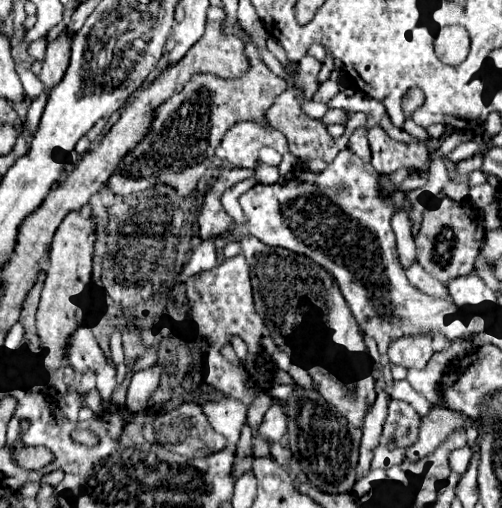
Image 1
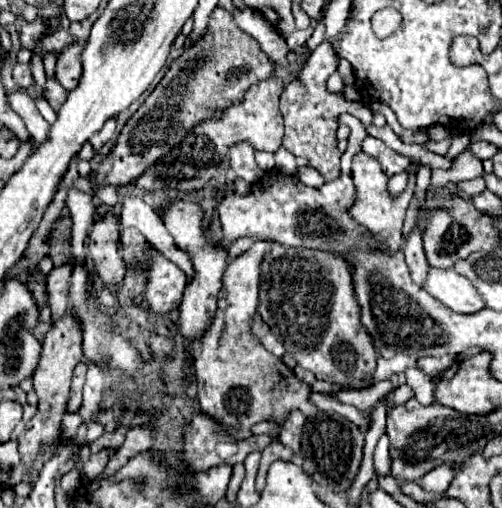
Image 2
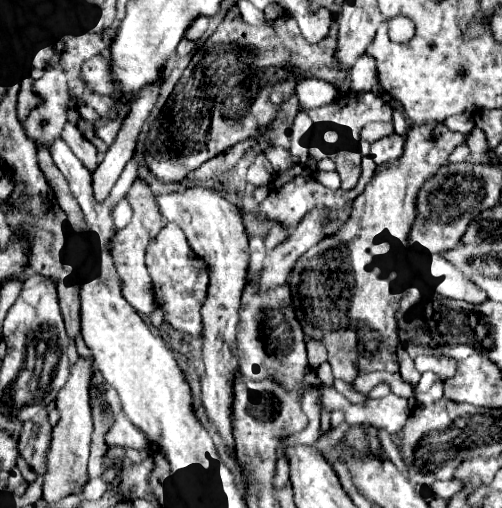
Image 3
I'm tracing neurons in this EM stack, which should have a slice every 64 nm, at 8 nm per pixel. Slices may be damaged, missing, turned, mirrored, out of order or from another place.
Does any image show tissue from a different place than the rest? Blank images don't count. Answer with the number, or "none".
none

